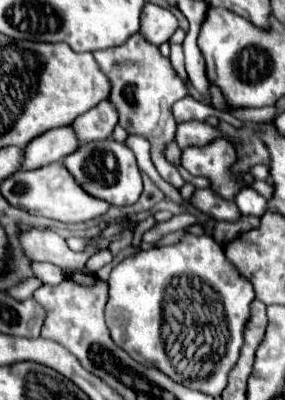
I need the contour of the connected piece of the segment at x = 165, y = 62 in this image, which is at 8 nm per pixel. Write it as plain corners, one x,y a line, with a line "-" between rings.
140,33
132,35
126,43
122,43
120,47
110,47
104,51
94,51
94,59
100,65
102,73
110,79
110,95
108,95
108,103
114,105
114,109
118,111
118,123
132,135
142,135
150,141
150,155
152,155
152,163
156,167
156,171
168,181
172,183
176,189
184,187
184,179
178,173
178,169
174,165
170,165
166,161
166,147
174,141
174,133
176,133
176,121
172,115
172,105
188,95
188,87
182,81
182,77
176,73
176,69
172,67
170,59
164,57
156,45
148,43

